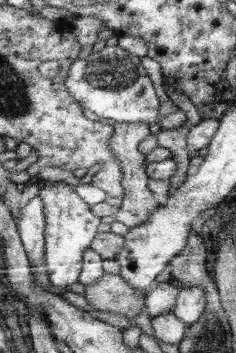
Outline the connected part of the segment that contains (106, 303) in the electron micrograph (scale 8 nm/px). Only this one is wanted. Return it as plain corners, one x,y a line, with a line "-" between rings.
104,273
93,284
85,284
85,298
87,302
101,312
111,314
123,314
123,316
135,316
145,312
146,294
139,289
134,289
121,275

